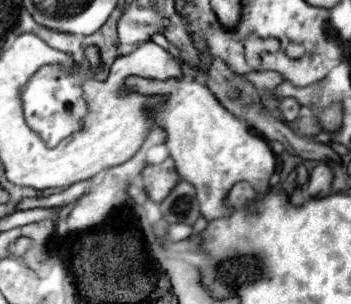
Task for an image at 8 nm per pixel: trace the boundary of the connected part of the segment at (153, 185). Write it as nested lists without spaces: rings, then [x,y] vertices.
[[[167,158],[163,164],[153,164],[143,170],[143,180],[147,194],[153,202],[161,202],[169,196],[169,192],[175,188],[175,184],[181,180],[179,172],[175,170],[175,162]]]

